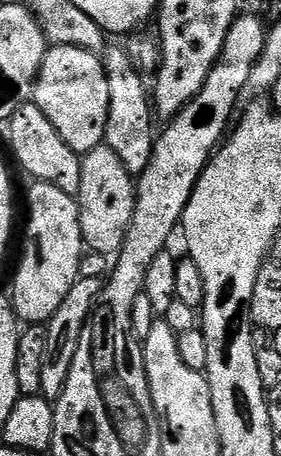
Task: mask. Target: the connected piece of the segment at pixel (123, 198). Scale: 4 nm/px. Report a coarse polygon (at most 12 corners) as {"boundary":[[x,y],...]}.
{"boundary":[[106,145],[81,158],[88,251],[116,255],[137,180]]}

